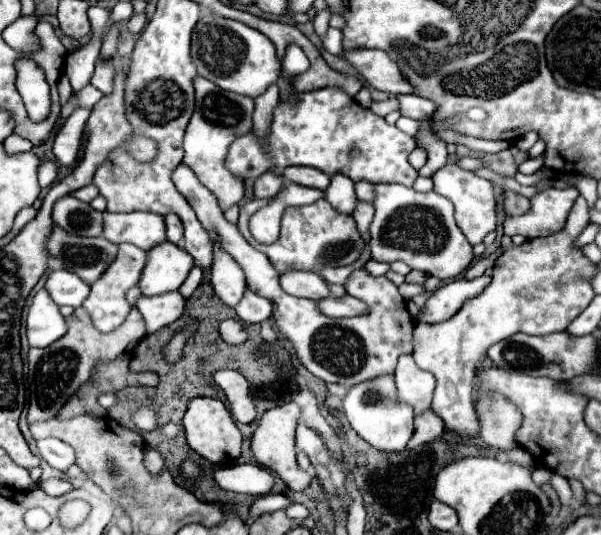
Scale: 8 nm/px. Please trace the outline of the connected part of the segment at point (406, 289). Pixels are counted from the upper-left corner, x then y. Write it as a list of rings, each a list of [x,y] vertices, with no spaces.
[[[408,282],[400,284],[398,290],[400,290],[400,294],[402,294],[406,300],[412,300],[416,294],[424,294],[424,292],[426,292],[426,288],[424,288],[422,284],[408,284]]]

